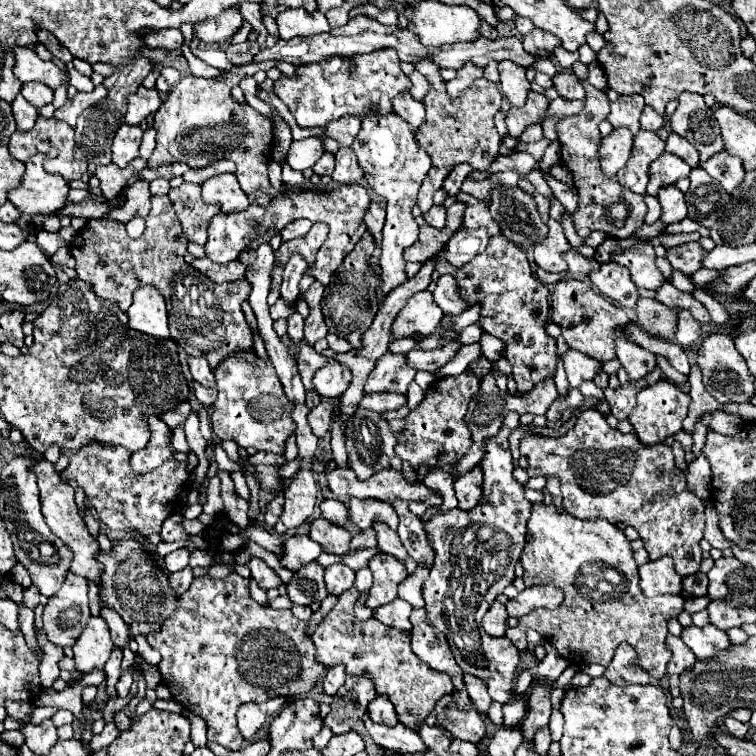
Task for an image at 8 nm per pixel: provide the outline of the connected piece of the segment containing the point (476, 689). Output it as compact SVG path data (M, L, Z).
M464 674L464 684L466 684L466 690L468 690L468 694L470 694L476 710L478 710L480 714L486 714L488 708L490 708L490 704L494 702L494 700L488 696L486 684L484 684L480 678L470 676L470 674Z

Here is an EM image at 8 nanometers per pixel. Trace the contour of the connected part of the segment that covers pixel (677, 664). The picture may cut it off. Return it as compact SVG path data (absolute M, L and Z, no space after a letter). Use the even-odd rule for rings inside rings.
M668 636L666 644L672 650L672 660L668 664L668 674L682 676L684 672L688 672L692 668L692 664L696 664L696 656L692 654L692 650L680 638Z

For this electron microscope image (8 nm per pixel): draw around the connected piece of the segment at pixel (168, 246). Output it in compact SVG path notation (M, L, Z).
M152 196L152 210L146 216L146 230L138 240L132 240L122 222L112 222L112 220L88 220L88 224L74 236L70 244L70 252L76 260L76 272L80 280L86 280L94 286L94 292L100 298L108 298L116 302L123 311L127 311L132 304L132 292L140 286L154 284L160 288L168 302L168 314L170 314L170 338L176 340L180 348L184 348L190 356L196 354L196 348L202 350L204 358L212 368L220 364L220 360L226 360L232 352L252 352L254 350L254 336L252 330L246 322L246 316L242 312L242 304L248 302L248 280L234 280L228 284L216 284L208 280L204 274L196 272L190 264L186 264L184 254L186 254L186 236L182 232L180 220L174 212L174 206L168 196Z

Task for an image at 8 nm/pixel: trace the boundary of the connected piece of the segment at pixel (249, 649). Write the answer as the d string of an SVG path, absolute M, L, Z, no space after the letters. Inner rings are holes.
M232 572L230 576L222 578L222 580L214 580L210 576L202 576L202 578L196 578L192 582L192 586L178 598L178 606L176 606L176 612L168 618L168 624L174 628L174 630L164 630L164 624L160 628L160 632L152 632L152 634L146 634L146 640L148 644L158 650L162 654L162 662L158 664L158 670L162 674L162 684L170 690L170 694L174 696L176 702L182 704L184 710L200 716L206 720L208 724L208 740L214 740L218 742L220 746L228 748L228 750L240 750L242 744L244 744L244 738L242 734L236 730L236 710L246 704L246 702L266 702L270 698L276 698L276 696L288 696L288 698L296 698L296 696L306 696L318 682L318 678L324 674L324 666L320 662L316 662L316 650L314 650L314 644L310 640L310 636L306 634L306 628L308 628L308 622L302 622L302 620L296 620L296 616L292 616L290 610L274 610L274 608L266 608L266 606L260 606L252 596L250 596L250 580L248 578L242 578L240 574Z

